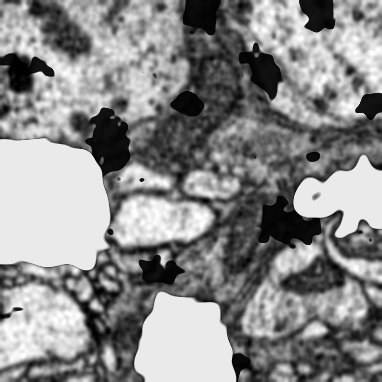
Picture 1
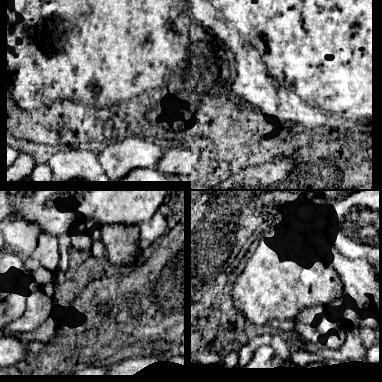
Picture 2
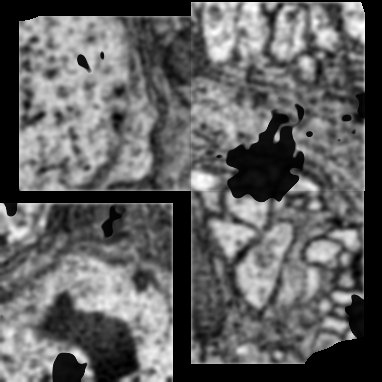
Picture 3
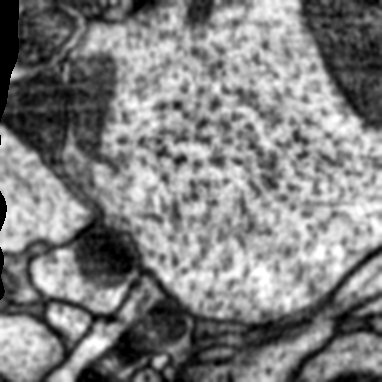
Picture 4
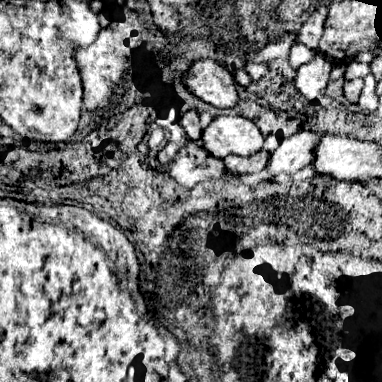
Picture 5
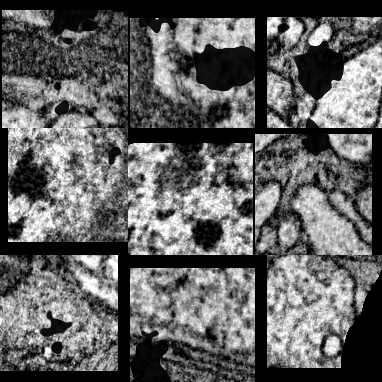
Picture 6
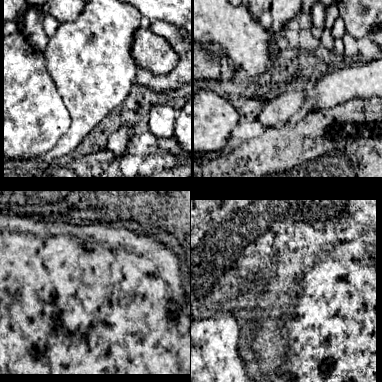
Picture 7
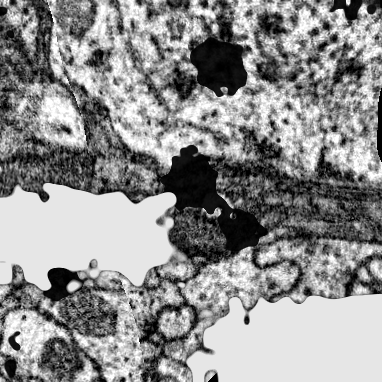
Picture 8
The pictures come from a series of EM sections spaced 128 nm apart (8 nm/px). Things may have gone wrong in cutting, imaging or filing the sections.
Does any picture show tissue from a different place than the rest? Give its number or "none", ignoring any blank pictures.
4

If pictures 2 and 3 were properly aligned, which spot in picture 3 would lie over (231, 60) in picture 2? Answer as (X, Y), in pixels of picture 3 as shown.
(103, 178)

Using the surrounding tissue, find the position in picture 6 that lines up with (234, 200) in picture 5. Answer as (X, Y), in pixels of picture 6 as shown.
(111, 74)

